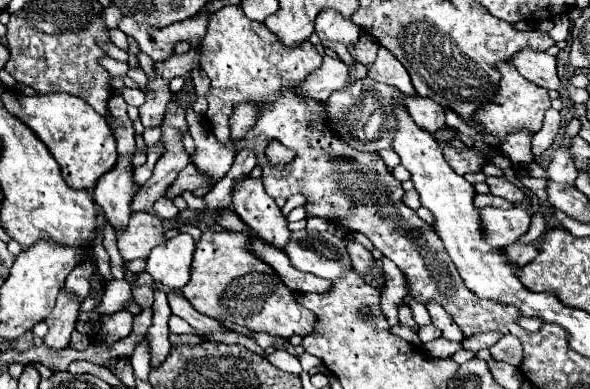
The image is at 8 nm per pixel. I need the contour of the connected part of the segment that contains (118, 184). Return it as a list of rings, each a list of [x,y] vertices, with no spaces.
[[[114,92],[112,98],[110,98],[110,102],[108,102],[108,110],[110,110],[110,114],[116,118],[116,122],[122,124],[122,126],[118,126],[118,128],[114,130],[114,138],[116,138],[116,144],[118,144],[118,162],[116,162],[116,166],[114,166],[110,172],[106,172],[106,174],[100,178],[100,182],[96,184],[96,188],[94,188],[94,192],[92,192],[94,202],[104,210],[106,220],[112,222],[112,226],[114,226],[114,230],[116,230],[116,236],[120,236],[120,232],[124,230],[124,224],[130,220],[128,204],[130,204],[134,192],[138,190],[138,186],[136,186],[134,180],[132,180],[134,130],[132,130],[132,122],[130,122],[130,118],[128,118],[128,114],[126,114],[126,108],[128,108],[128,104],[124,102],[122,94]]]

